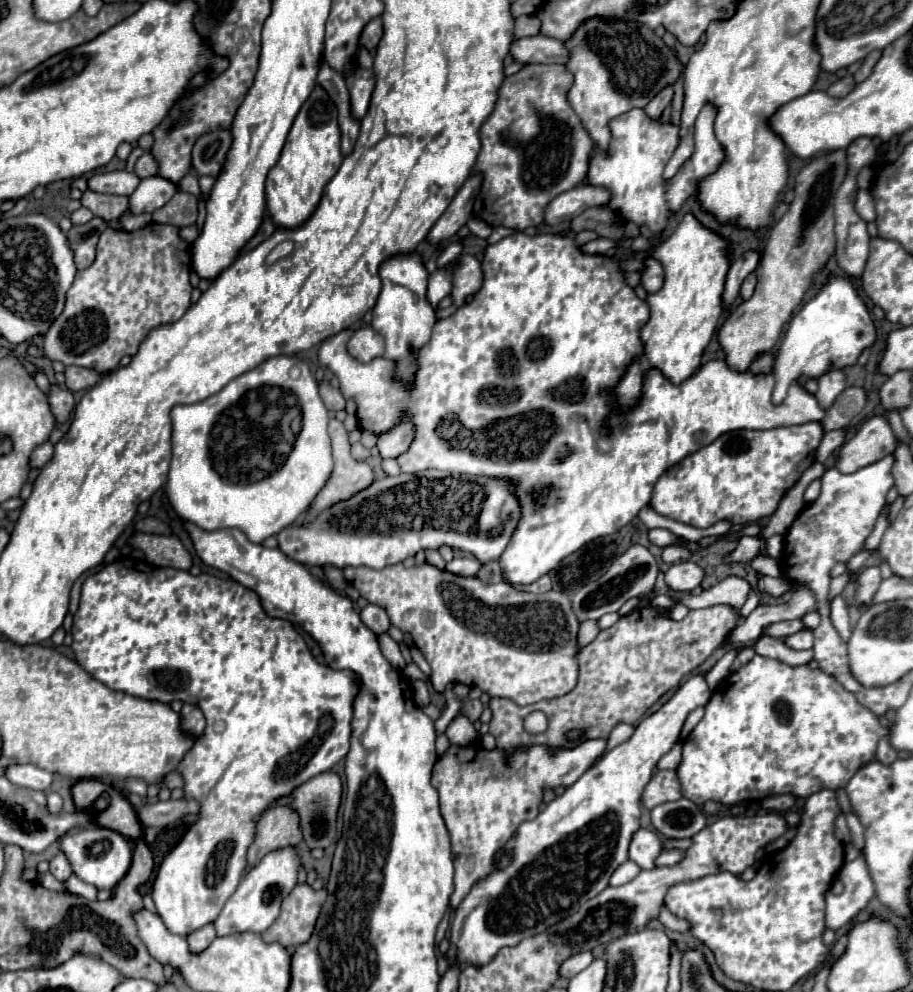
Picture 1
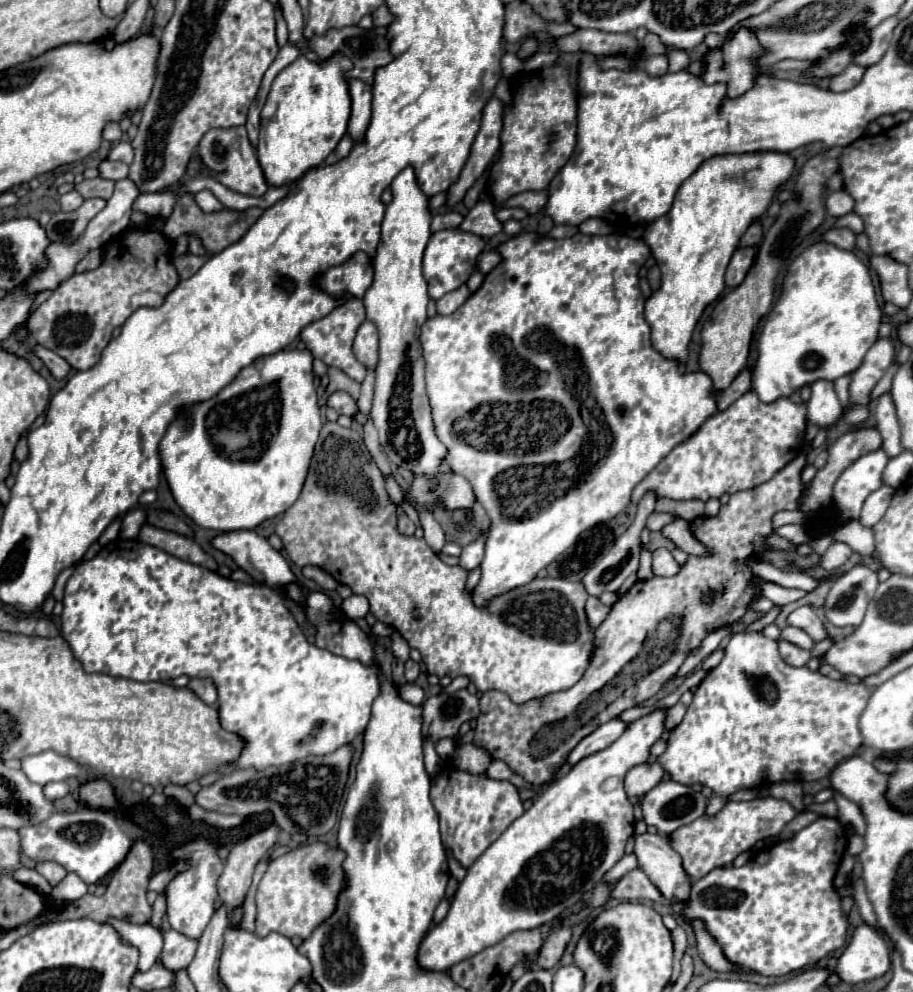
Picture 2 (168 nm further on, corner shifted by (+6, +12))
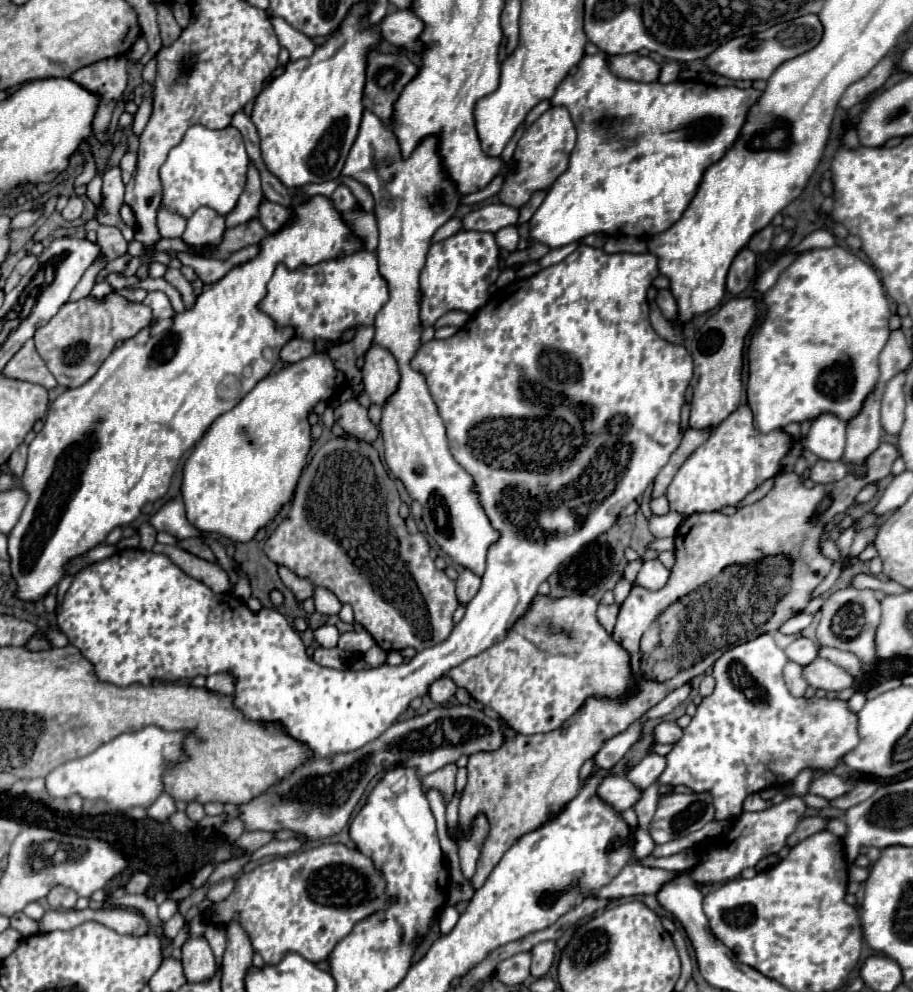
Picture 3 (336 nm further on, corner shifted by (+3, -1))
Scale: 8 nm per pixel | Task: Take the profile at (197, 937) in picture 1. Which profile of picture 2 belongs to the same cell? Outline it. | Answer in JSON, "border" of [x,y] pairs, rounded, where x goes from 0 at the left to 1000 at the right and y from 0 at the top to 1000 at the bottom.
{"border":[[[191,936],[180,939],[177,943],[180,943],[180,957],[177,957],[175,967],[177,967],[180,975],[186,979],[204,977],[215,963],[217,947],[208,947]]]}

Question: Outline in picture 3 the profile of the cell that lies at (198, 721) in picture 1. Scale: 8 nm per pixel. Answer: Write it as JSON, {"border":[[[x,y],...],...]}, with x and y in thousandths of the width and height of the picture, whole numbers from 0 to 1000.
{"border":[[[242,677],[242,679],[233,679],[227,683],[225,694],[240,698],[240,700],[255,700],[257,698],[257,681],[251,677]]]}

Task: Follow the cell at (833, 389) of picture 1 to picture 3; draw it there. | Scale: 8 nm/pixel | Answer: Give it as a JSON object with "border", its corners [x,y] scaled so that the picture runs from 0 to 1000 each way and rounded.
{"border":[[[897,419],[890,423],[886,440],[877,442],[877,450],[899,464],[921,464],[926,454],[926,425],[917,419]]]}

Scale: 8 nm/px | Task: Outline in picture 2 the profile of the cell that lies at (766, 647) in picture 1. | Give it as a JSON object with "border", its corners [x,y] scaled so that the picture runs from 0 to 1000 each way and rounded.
{"border":[[[852,644],[850,648],[852,648],[852,656],[854,656],[857,664],[859,664],[863,670],[878,672],[878,670],[885,668],[885,664],[887,664],[887,656],[878,654],[878,652],[872,652],[872,650],[867,650],[867,648],[859,646],[859,644]]]}

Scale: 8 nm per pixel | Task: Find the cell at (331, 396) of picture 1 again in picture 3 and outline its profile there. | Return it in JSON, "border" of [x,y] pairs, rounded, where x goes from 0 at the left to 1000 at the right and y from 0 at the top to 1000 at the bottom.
{"border":[[[380,403],[367,411],[369,427],[382,438],[393,444],[409,448],[415,442],[415,431],[404,423],[402,413],[391,403]]]}

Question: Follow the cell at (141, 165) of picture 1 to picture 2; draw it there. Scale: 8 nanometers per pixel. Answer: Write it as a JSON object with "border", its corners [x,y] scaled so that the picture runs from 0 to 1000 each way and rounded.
{"border":[[[134,142],[134,144],[127,144],[125,146],[125,150],[120,152],[120,156],[118,156],[118,160],[123,160],[123,162],[136,162],[136,164],[145,164],[145,160],[147,160],[147,150],[145,150],[145,146],[142,144],[138,144],[138,142]]]}

